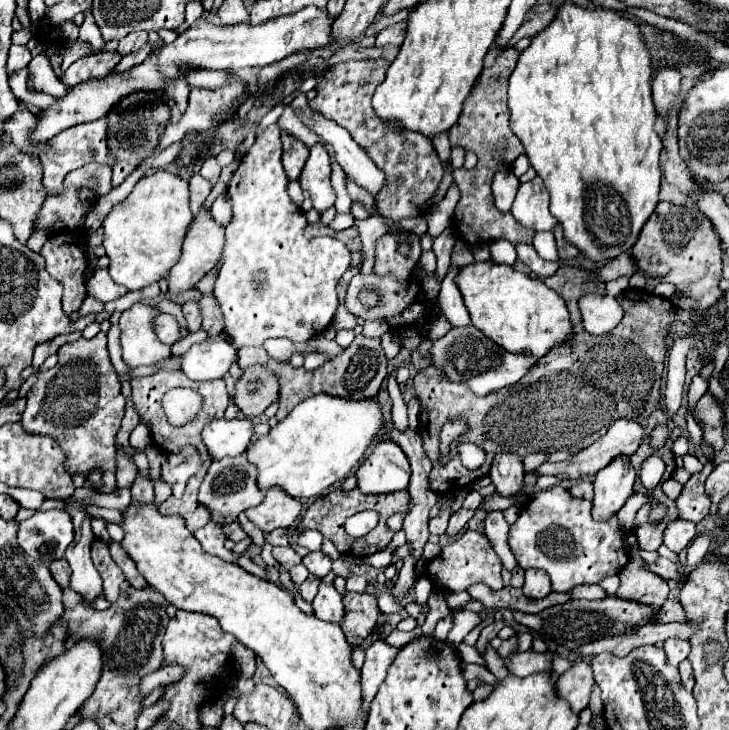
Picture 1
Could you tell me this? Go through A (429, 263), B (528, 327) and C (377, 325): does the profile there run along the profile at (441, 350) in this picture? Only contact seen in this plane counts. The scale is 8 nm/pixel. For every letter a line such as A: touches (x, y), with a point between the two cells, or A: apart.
A: apart
B: touches (499, 344)
C: apart

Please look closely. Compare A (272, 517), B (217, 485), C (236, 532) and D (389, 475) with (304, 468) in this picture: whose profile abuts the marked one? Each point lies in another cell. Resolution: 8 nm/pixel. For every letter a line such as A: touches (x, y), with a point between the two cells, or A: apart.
A: touches (284, 492)
B: touches (256, 471)
C: apart
D: touches (365, 455)

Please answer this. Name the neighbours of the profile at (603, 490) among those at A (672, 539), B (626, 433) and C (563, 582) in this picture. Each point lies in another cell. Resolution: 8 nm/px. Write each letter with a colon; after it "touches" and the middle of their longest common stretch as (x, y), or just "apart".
A: apart
B: touches (611, 461)
C: touches (596, 518)

